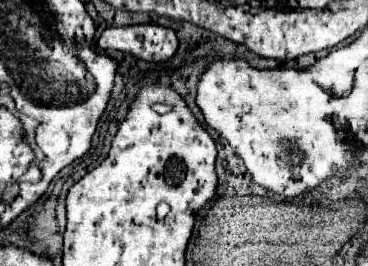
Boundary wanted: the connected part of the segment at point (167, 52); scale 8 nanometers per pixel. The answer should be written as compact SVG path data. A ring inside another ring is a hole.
M159 25L109 27L99 37L97 47L103 51L123 51L149 63L165 63L177 53L179 39L173 29Z

